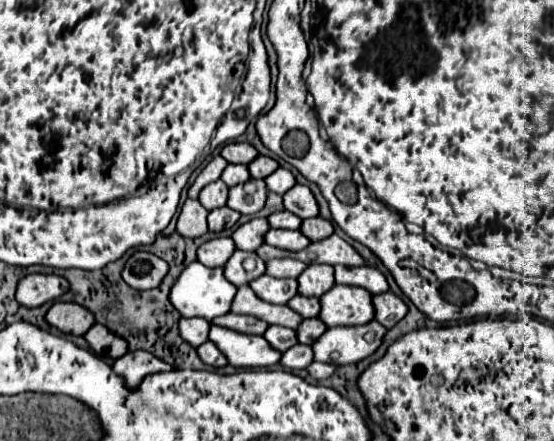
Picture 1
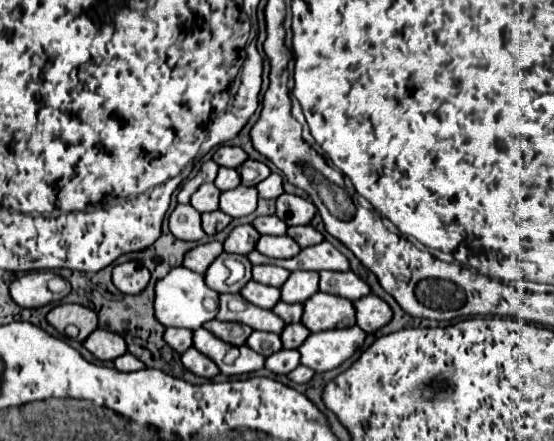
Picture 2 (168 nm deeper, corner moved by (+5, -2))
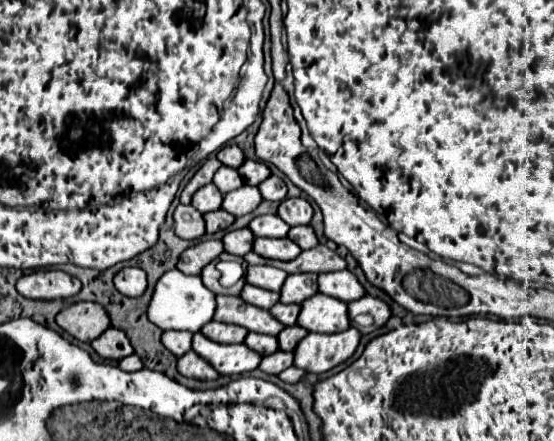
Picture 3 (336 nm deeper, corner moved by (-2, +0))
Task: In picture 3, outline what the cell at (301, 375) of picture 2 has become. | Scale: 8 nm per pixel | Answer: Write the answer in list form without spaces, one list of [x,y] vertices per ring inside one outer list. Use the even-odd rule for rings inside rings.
[[[291,366],[291,368],[283,370],[283,372],[279,374],[279,378],[281,378],[283,382],[289,382],[289,384],[297,384],[297,382],[303,378],[303,374],[305,374],[305,370],[301,370],[301,368],[297,368],[297,366]]]

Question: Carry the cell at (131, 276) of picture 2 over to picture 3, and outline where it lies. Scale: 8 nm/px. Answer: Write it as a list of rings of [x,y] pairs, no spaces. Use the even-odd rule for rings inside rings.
[[[123,268],[115,276],[115,288],[129,298],[137,298],[145,292],[147,288],[147,274],[141,268]]]

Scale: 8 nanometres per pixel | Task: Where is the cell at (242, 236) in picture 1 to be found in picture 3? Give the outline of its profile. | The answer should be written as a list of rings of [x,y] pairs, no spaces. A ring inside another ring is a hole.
[[[241,228],[241,230],[233,230],[233,232],[227,232],[223,236],[223,244],[225,244],[225,252],[229,254],[237,254],[237,256],[245,256],[247,252],[251,252],[253,248],[253,232],[247,230],[247,228]]]

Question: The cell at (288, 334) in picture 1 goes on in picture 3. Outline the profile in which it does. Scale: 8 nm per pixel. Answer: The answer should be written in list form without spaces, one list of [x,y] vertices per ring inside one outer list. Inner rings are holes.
[[[249,332],[245,338],[245,346],[249,346],[251,350],[255,350],[257,354],[265,356],[265,354],[273,354],[279,350],[277,338],[275,336],[267,336],[267,334],[257,334],[257,332]]]

